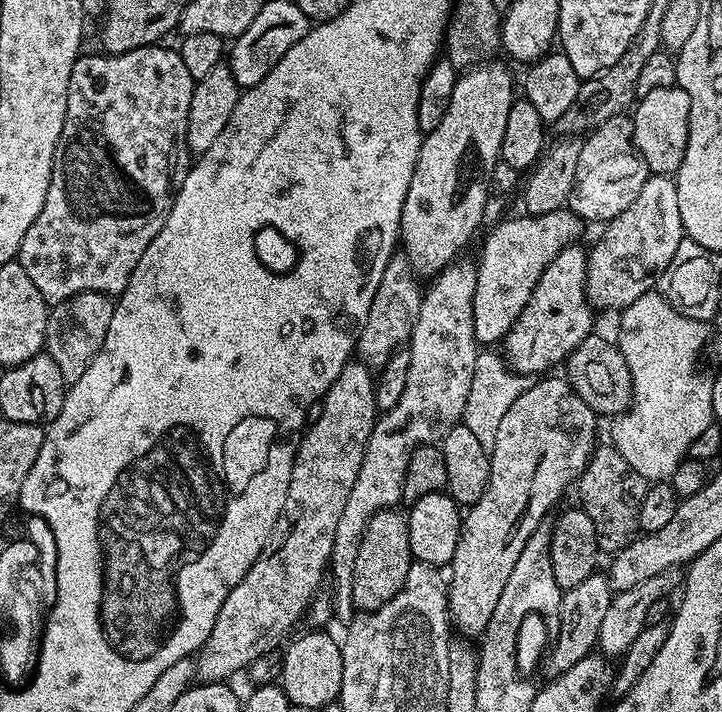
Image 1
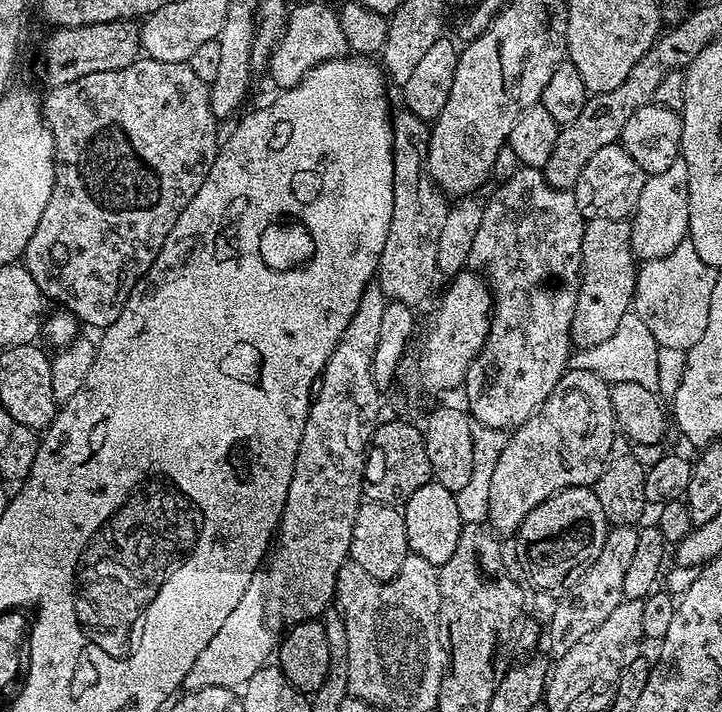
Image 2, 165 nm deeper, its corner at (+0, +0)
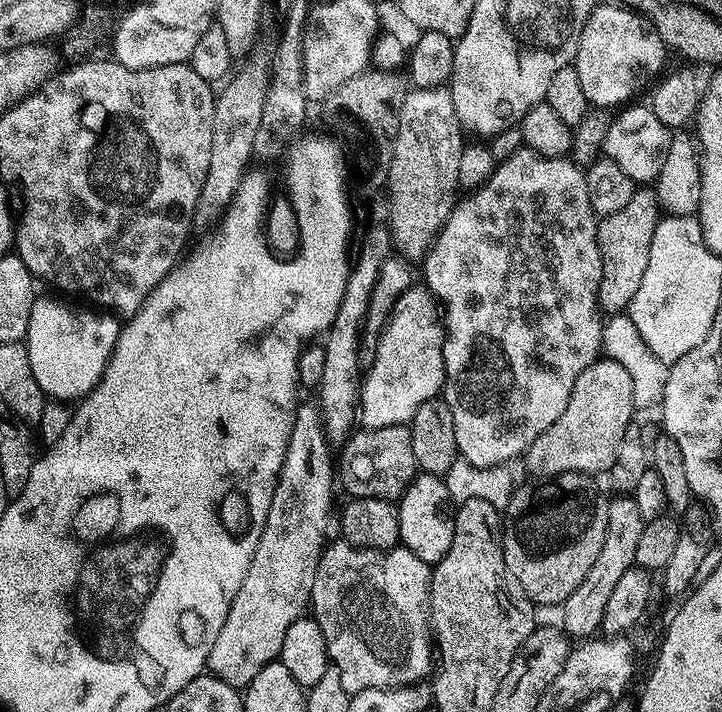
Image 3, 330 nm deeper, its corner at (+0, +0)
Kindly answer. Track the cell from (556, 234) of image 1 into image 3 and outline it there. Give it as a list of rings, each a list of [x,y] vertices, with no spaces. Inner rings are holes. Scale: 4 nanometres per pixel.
[[[413,286],[405,290],[402,298],[394,302],[394,310],[388,323],[380,332],[380,341],[376,343],[374,362],[367,365],[359,386],[358,420],[364,428],[381,428],[395,424],[408,424],[414,418],[422,402],[437,399],[444,386],[444,329],[442,312],[438,301],[427,287]]]

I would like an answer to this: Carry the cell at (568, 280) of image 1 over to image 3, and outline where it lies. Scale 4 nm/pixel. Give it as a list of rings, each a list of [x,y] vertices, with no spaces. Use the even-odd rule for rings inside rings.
[[[640,186],[618,214],[605,216],[597,223],[598,250],[602,254],[600,308],[605,313],[623,313],[634,294],[638,294],[638,286],[642,286],[642,277],[650,262],[650,242],[654,242],[654,230],[661,219],[662,209],[655,187]]]

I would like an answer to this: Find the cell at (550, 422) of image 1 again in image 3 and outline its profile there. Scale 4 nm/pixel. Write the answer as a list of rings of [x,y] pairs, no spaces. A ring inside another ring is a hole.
[[[601,358],[595,360],[574,382],[574,390],[570,394],[570,402],[566,402],[566,410],[550,430],[543,432],[539,438],[528,447],[526,461],[543,477],[556,476],[559,472],[596,472],[607,473],[614,466],[614,454],[618,454],[618,445],[626,434],[629,424],[633,423],[635,409],[634,385],[629,371],[618,362]]]

